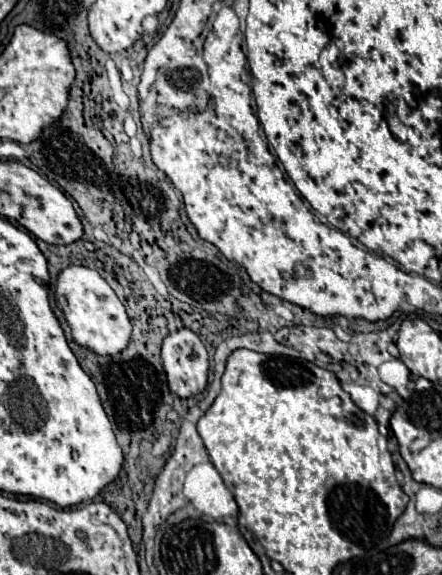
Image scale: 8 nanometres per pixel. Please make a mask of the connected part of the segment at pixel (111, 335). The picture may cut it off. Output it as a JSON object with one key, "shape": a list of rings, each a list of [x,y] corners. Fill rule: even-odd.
{"shape":[[[67,267],[59,273],[57,289],[55,289],[55,301],[57,307],[65,313],[65,319],[71,327],[75,343],[99,353],[99,355],[111,355],[121,353],[127,349],[133,333],[131,319],[115,295],[115,291],[107,285],[107,281],[93,269],[87,267]]]}

